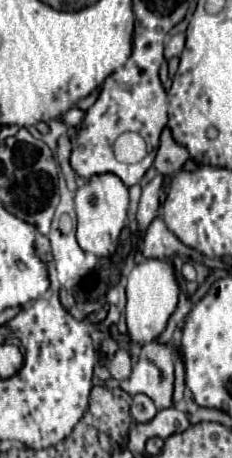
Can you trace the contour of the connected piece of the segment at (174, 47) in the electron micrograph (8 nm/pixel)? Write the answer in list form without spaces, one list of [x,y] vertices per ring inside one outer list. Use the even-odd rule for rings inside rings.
[[[174,33],[174,35],[170,35],[168,41],[166,41],[166,51],[164,51],[166,59],[180,55],[180,53],[184,51],[184,43],[186,43],[186,35],[184,35],[184,33]]]

